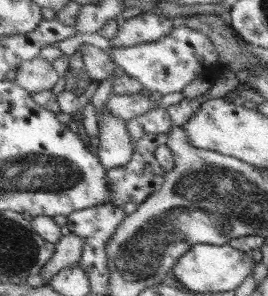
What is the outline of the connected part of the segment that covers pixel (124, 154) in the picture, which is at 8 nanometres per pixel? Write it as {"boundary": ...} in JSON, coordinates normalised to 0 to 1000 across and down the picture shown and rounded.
{"boundary":[[[414,372],[369,375],[377,432],[366,527],[403,574],[478,561],[496,537],[504,483],[481,456],[474,409],[437,402]]]}

